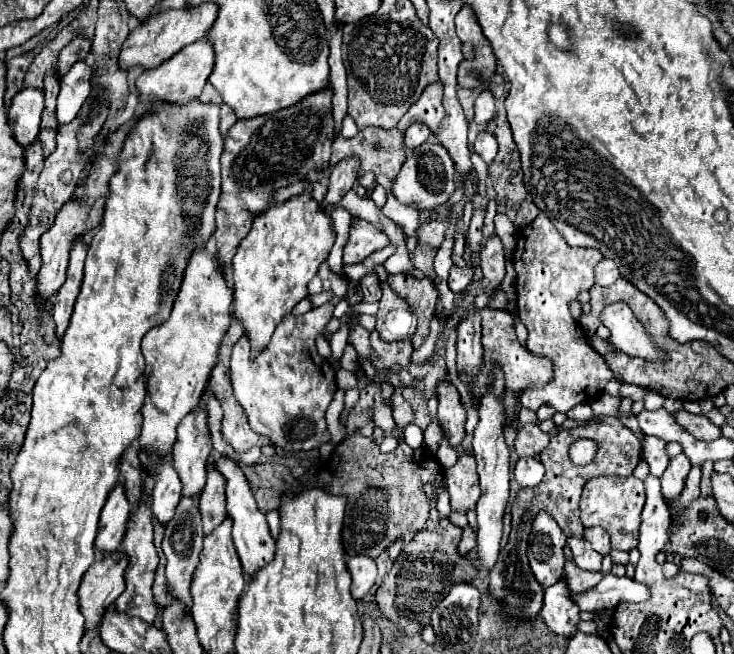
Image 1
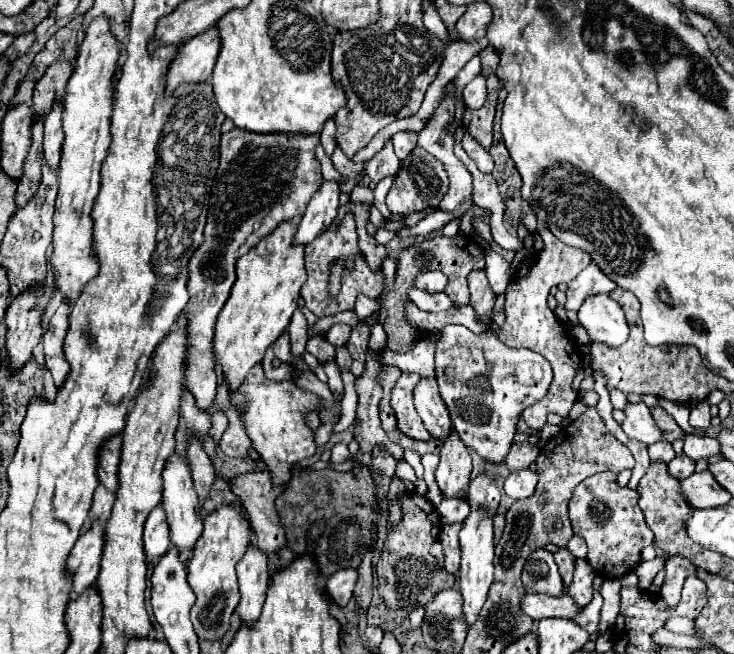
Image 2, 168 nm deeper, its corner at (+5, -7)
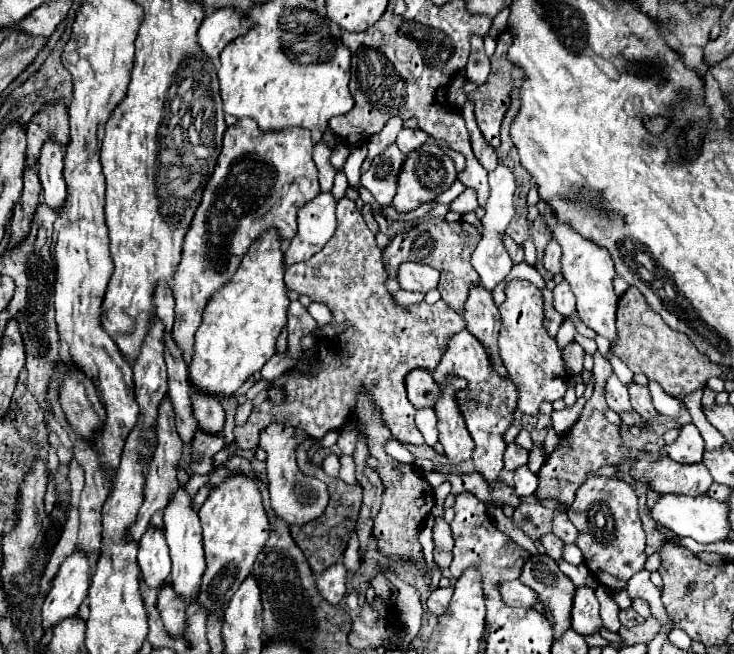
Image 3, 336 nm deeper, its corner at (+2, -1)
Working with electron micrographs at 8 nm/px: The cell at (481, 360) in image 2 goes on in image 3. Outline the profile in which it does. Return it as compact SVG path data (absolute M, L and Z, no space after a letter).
M467 329L449 337L447 349L445 349L437 369L433 369L433 379L437 385L447 383L451 377L461 377L467 381L467 387L459 389L455 393L455 399L457 399L459 411L465 419L465 425L475 441L475 451L473 451L475 469L491 483L499 477L499 473L503 469L503 453L507 447L503 437L505 437L505 431L513 423L513 413L517 409L517 399L519 399L519 387L513 383L513 379L509 375L503 377L493 369L487 349Z

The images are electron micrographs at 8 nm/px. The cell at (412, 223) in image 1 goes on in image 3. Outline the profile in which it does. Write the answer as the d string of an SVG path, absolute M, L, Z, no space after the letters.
M391 145L381 155L377 155L371 161L369 171L361 175L363 187L371 191L371 195L379 205L391 205L403 161L405 161L405 155L399 151L397 145Z

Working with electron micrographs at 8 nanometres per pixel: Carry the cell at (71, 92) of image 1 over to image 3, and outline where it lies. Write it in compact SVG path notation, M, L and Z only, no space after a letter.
M47 139L39 157L39 179L43 185L45 203L53 209L63 205L67 197L67 187L63 181L63 147L55 139Z

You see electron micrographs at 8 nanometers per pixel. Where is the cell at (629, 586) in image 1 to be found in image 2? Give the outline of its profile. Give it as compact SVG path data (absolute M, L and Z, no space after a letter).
M526 593L520 599L520 609L522 613L526 613L530 619L534 619L536 623L548 617L564 617L570 619L576 613L580 613L582 609L576 607L576 603L572 601L572 597L568 593L564 593L562 597L548 597L548 595L532 595Z

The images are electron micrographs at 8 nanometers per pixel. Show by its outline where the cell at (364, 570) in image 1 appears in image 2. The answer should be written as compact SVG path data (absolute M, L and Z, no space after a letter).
M340 569L328 577L326 591L338 607L346 607L346 603L352 599L356 579L358 579L356 569Z

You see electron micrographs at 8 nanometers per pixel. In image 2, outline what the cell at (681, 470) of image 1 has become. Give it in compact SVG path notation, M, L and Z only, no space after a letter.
M676 455L670 463L668 463L668 471L672 473L672 477L676 479L684 479L688 475L692 475L696 469L696 463L690 461L690 457L684 457L684 455Z

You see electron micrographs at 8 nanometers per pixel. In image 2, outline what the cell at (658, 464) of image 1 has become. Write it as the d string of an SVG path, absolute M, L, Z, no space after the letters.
M656 441L656 443L648 445L648 453L654 461L664 461L664 463L668 463L676 455L672 449L672 443L668 443L668 441Z

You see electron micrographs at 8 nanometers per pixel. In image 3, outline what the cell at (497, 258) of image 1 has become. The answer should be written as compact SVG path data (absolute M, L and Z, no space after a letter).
M479 283L471 287L469 299L465 303L465 319L467 319L467 329L481 339L481 343L487 347L493 367L505 375L505 367L503 361L499 357L499 347L497 347L497 339L499 339L499 329L501 329L501 319L499 319L499 309L493 303L493 295L483 289Z

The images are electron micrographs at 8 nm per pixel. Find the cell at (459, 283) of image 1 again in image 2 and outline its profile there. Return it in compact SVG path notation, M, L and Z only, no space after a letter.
M424 271L424 273L418 273L416 279L414 279L414 287L426 291L426 293L438 293L438 291L444 291L448 279L444 273L440 271Z

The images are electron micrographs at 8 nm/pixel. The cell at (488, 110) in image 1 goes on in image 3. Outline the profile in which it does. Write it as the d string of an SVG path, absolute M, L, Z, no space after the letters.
M477 35L471 37L471 55L469 55L465 73L467 73L467 79L477 87L487 81L491 67L489 67L489 57L483 51L483 37L477 37Z

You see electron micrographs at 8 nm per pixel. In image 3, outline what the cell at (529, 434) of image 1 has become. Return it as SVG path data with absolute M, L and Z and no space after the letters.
M509 443L503 459L505 459L505 469L515 471L517 467L527 465L527 461L529 461L529 451L523 449L523 447L517 445L517 443Z

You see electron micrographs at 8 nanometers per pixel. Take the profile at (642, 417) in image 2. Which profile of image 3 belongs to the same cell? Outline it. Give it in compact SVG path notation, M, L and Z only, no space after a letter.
M613 375L611 381L607 381L607 403L609 409L613 409L615 413L631 413L631 401L629 401L629 391L627 387Z

